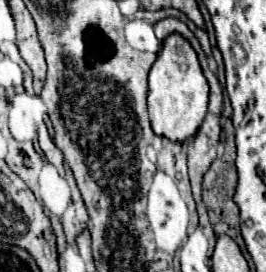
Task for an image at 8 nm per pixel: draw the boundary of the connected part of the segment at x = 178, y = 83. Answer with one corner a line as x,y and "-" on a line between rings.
170,35
148,77
148,115
152,131
160,137
166,137
174,143
184,143
190,139
204,121
208,109
208,81
202,75
198,57
190,43
180,35

